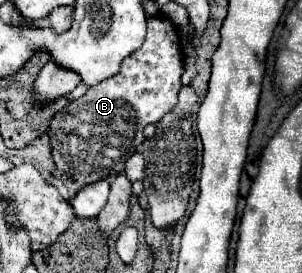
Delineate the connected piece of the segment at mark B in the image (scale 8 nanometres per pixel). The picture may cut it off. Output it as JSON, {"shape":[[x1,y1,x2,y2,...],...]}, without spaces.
{"shape":[[166,16,148,18,144,44,124,58,120,72,88,88,82,98,68,102,50,120,48,136,56,168,80,188,124,172,126,160,144,142,144,126,162,120,176,106,182,72,178,30]]}

